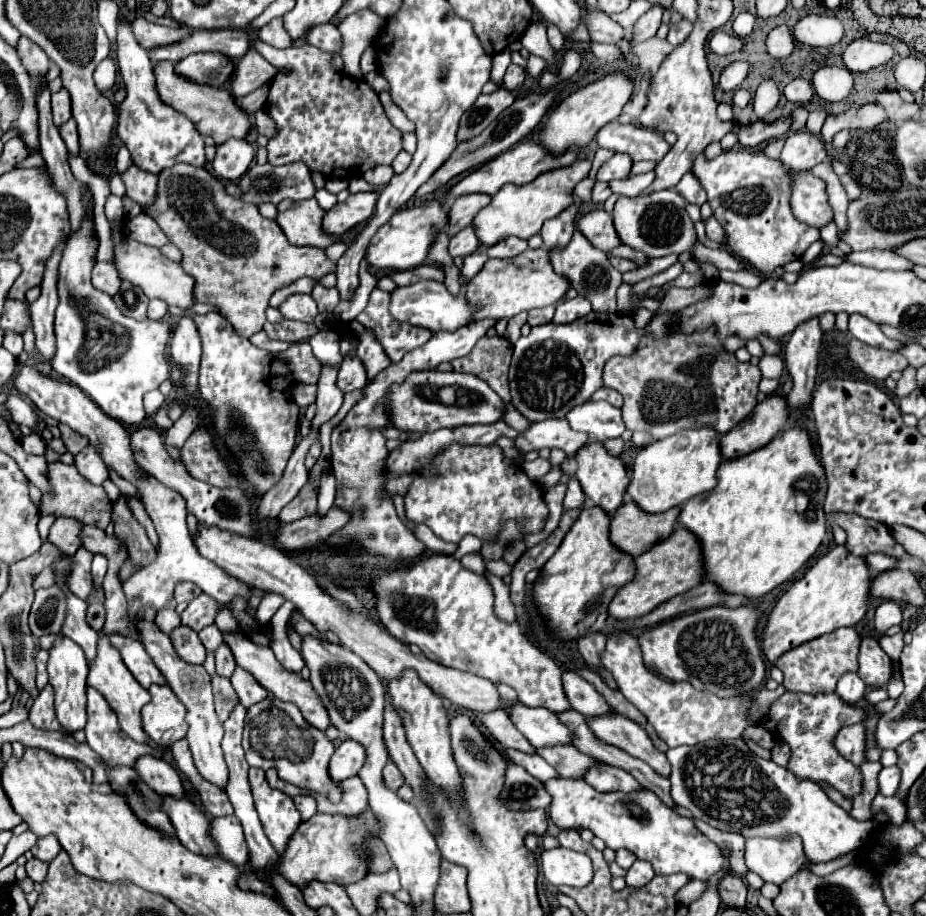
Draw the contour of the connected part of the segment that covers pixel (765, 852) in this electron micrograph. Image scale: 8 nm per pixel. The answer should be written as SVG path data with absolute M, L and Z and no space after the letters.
M798 836L786 838L750 838L746 840L746 866L766 882L782 884L804 866L802 842Z

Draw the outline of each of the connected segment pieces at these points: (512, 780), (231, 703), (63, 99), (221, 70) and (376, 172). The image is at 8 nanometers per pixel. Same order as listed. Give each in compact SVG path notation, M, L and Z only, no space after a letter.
M510 764L504 774L504 788L500 792L500 802L510 810L534 810L546 808L550 804L550 794L546 794L544 784L530 776L524 768Z
M214 676L212 678L212 690L214 690L216 714L224 722L230 716L230 712L234 710L234 706L238 704L238 696L236 696L230 680L226 680L222 676Z
M64 88L52 94L52 114L54 114L54 126L62 126L62 122L68 122L72 118L70 96Z
M198 52L190 54L190 58L182 58L182 62L176 64L176 72L198 84L220 86L232 76L234 62L224 54Z
M374 166L364 174L364 180L372 186L386 186L386 182L390 182L392 176L394 176L392 166Z

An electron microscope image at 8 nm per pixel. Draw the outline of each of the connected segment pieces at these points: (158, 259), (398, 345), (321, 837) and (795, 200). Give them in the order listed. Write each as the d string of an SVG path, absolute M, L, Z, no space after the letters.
M114 194L108 196L105 204L105 215L110 220L110 234L112 234L112 244L114 244L112 264L116 266L120 278L132 282L134 286L140 286L148 298L162 298L170 306L182 306L184 310L190 308L194 304L194 296L192 296L194 278L190 278L182 270L182 266L178 262L172 262L166 256L162 256L158 248L152 248L152 246L140 244L136 240L130 240L122 232L116 230L116 224L122 224L122 220L125 217L124 206L120 196L114 196Z
M372 290L368 306L364 308L362 314L358 314L356 320L374 334L374 338L382 344L390 362L400 362L404 354L426 344L432 338L432 334L426 328L396 322L388 314L388 302L390 302L388 292Z
M370 808L362 812L362 818L342 818L338 814L334 816L314 814L310 820L302 822L302 826L290 838L286 852L280 856L278 872L300 888L310 880L336 882L348 886L352 882L362 880L368 874L366 862L362 862L362 858L354 854L354 846L358 846L358 842L366 842L366 838L370 836L380 838L378 822L374 822L374 814L370 814Z
M790 170L790 206L792 214L814 228L824 226L826 222L832 220L832 208L828 206L826 198L826 184L824 180L816 178L810 170L808 172L796 172Z

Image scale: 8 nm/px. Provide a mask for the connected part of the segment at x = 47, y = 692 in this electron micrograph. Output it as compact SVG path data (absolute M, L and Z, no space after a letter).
M46 684L38 698L34 700L32 708L30 708L30 722L36 726L36 728L42 728L42 730L60 730L60 724L56 720L56 714L54 714L54 692L52 692L52 686Z

